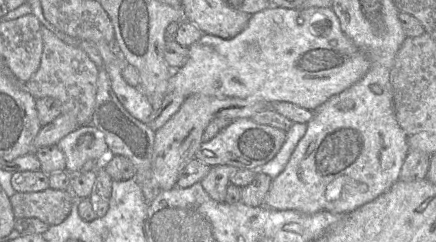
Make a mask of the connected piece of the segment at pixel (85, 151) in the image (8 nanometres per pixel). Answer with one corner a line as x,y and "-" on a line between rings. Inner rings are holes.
91,125
78,127
56,146
65,155
67,173
79,171
89,160
103,160
104,163
109,153
103,133

